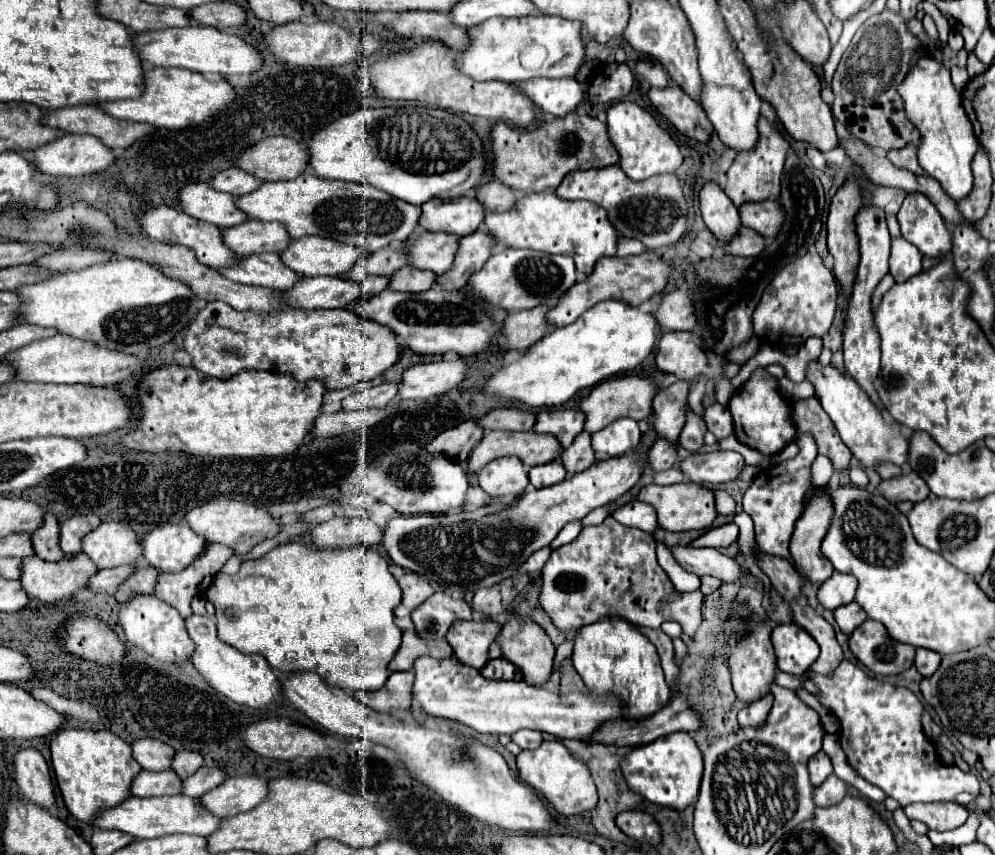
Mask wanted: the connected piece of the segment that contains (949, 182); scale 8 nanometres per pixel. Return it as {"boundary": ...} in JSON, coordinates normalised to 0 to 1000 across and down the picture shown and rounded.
{"boundary":[[[927,65],[915,77],[915,84],[903,101],[903,110],[907,112],[911,138],[925,152],[925,194],[933,206],[941,208],[947,215],[949,225],[957,234],[963,236],[971,232],[977,225],[975,192],[979,187],[979,180],[983,178],[983,168],[977,143],[967,126],[967,115],[955,94],[955,82],[949,80],[949,75],[941,68]]]}

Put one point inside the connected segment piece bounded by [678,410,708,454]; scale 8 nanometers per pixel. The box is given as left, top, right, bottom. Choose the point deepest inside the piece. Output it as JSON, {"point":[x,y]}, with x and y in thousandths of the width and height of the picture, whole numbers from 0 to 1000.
{"point":[695,512]}

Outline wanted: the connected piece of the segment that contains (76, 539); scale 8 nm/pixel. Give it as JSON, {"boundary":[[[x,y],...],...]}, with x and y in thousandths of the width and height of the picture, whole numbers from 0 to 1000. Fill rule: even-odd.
{"boundary":[[[86,601],[86,604],[72,604],[66,611],[60,613],[60,641],[66,648],[76,648],[82,646],[80,639],[80,629],[84,625],[88,625],[92,618],[96,618],[101,613],[101,608],[94,601]]]}

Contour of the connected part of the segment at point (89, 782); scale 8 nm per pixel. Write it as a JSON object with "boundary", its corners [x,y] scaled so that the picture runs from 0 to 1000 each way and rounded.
{"boundary":[[[62,854],[56,856],[50,870],[52,896],[62,933],[70,952],[90,964],[103,947],[115,945],[129,936],[131,917],[141,905],[141,894],[133,887],[133,875],[123,863],[109,854]]]}

